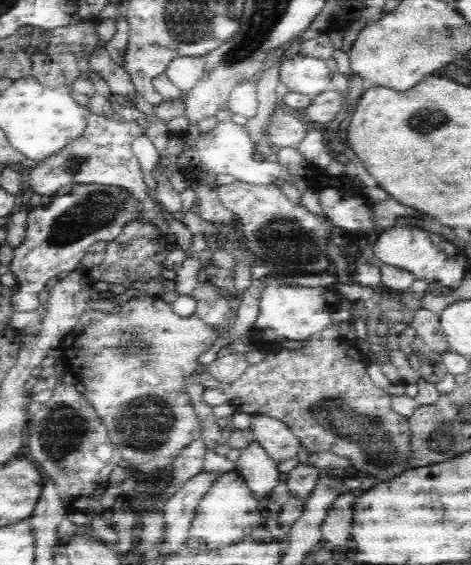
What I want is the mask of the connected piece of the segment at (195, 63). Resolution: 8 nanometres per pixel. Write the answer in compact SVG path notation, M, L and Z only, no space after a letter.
M202 57L174 58L166 66L166 76L170 82L179 88L182 93L187 93L200 82L205 71L205 60Z

